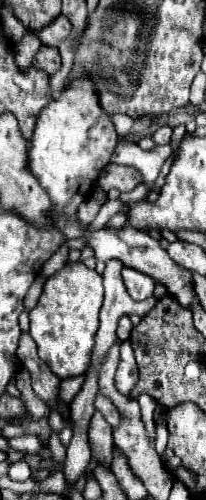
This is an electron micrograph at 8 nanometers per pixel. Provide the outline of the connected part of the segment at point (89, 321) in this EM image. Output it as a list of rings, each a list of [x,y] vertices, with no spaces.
[[[72,262],[46,280],[38,304],[30,310],[30,336],[38,344],[38,356],[60,380],[82,376],[88,370],[94,334],[98,330],[102,294],[102,278],[96,270]]]

